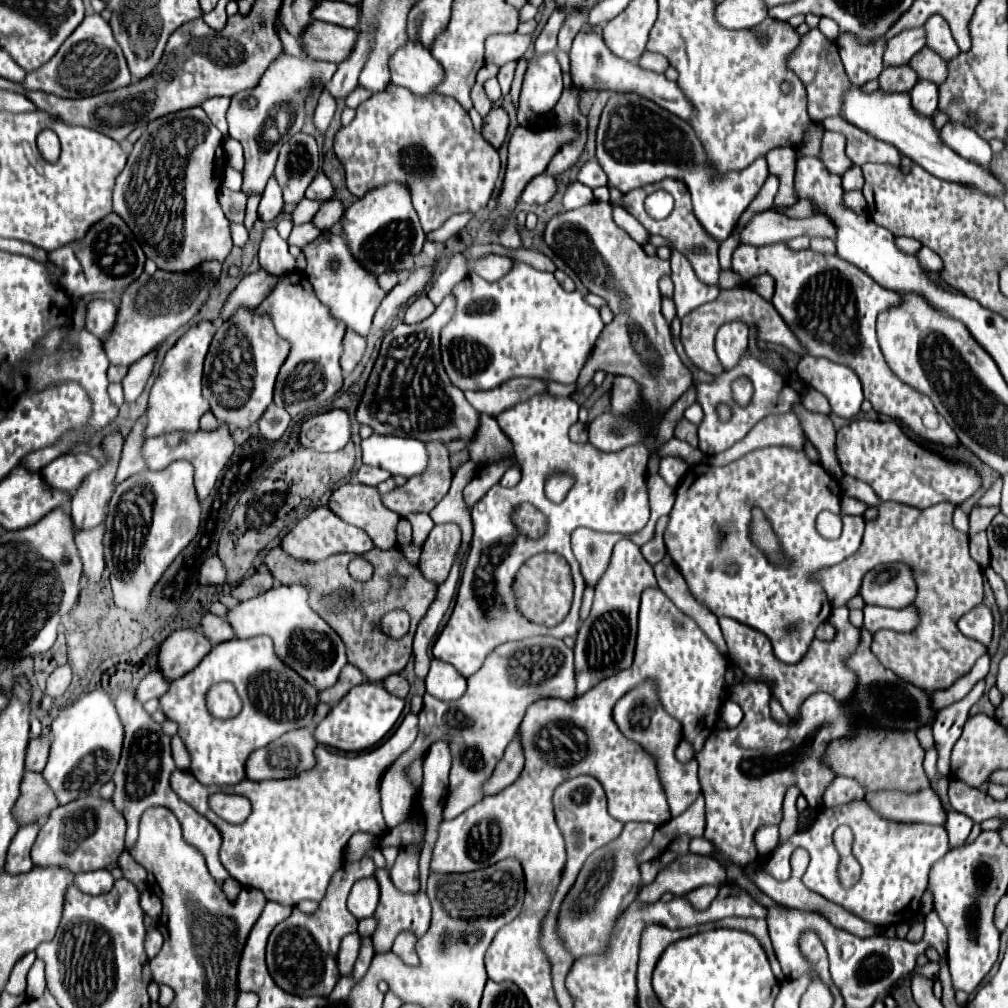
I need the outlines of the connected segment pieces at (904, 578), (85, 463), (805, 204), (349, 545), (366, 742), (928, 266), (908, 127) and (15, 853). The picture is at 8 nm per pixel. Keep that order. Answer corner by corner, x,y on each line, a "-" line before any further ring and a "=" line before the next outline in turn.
906,564
876,566
864,574
858,594
866,604
902,609
916,598
916,582
=
64,454
56,460
52,460
48,466
44,466
42,476
44,480
58,490
66,490
66,492
74,492
80,482
84,480
84,476
88,476
90,472
98,470
100,462
92,456
86,454
=
798,200
796,206
790,206
788,210
776,210
776,212
782,212
782,214
788,214
788,218
804,218
804,216
814,216
816,214
816,208
812,206
812,202
808,200
=
318,506
316,510
312,510
312,514
308,514
306,518
302,518
282,540
280,540
282,550
286,550
292,558
300,560
300,562
318,562
324,560
332,554
340,554
340,552
352,552
352,554
366,554
368,550
374,548
374,542
370,540
370,536
360,530
358,526
352,524
344,524
328,506
=
364,682
352,688
330,712
328,716
316,726
314,738
318,744
332,746
344,752
362,752
376,746
396,724
404,708
404,700
388,694
382,684
378,682
=
920,248
916,252
916,258
920,258
920,266
924,266
924,270
928,272
936,272
936,270
942,270
942,260
928,248
=
852,86
844,98
842,98
842,116
852,122
854,126
862,128
864,132
872,134
878,140
884,140
892,146
896,146
904,156
908,156
910,160
914,160
916,164
920,164
924,170
928,170
930,174
942,178
942,180
950,180
950,182
962,182
962,184
970,184
976,186
978,190
986,192
986,194
998,194
1002,196
1002,182
992,176
990,172
986,172
982,166
964,160
962,156
958,156
954,150
950,150
948,146
944,146
938,138
938,130
934,130
932,120
926,116
920,116
912,104
910,104
910,94
890,94
890,96
882,96
876,92
872,94
864,94
860,90
860,86
=
40,822
36,824
28,824
20,828
20,834
16,834
16,838
12,838
12,846
8,848
8,866
6,866
6,874
24,874
30,872
34,868
32,860
30,860
30,848
36,840
36,834
40,830

